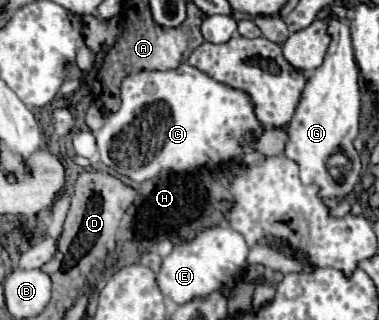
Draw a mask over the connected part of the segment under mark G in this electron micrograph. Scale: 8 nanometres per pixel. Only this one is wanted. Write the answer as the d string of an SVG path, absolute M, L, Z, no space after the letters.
M330 19L328 35L332 37L332 41L326 51L324 63L306 77L306 87L300 95L294 117L286 127L290 139L288 147L284 149L284 155L298 163L302 183L316 183L324 199L348 195L358 183L362 167L360 155L354 149L360 119L360 87L350 29L344 21Z

